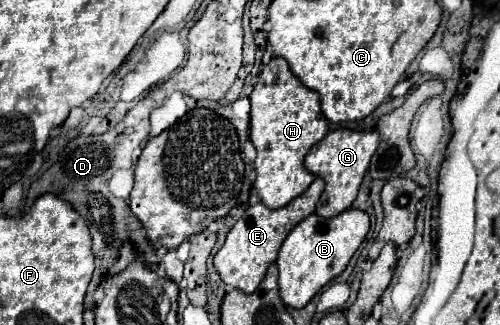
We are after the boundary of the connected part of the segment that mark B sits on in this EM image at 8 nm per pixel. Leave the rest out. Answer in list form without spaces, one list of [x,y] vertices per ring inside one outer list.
[[[346,209],[344,213],[324,219],[318,215],[310,215],[304,221],[300,221],[284,239],[276,267],[280,271],[278,275],[278,291],[280,299],[290,309],[302,309],[308,305],[308,301],[334,277],[338,277],[356,249],[362,245],[366,233],[370,229],[370,217],[360,209]]]

